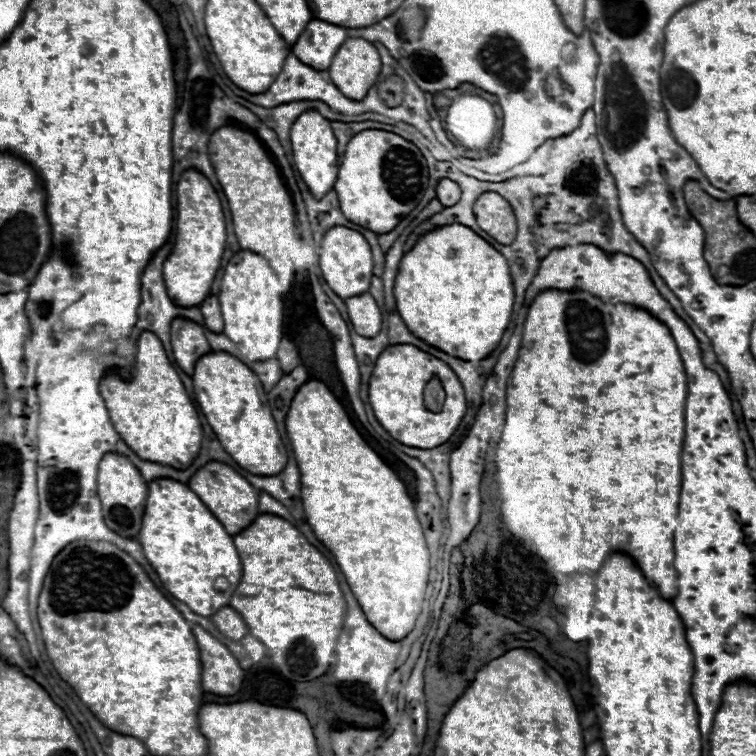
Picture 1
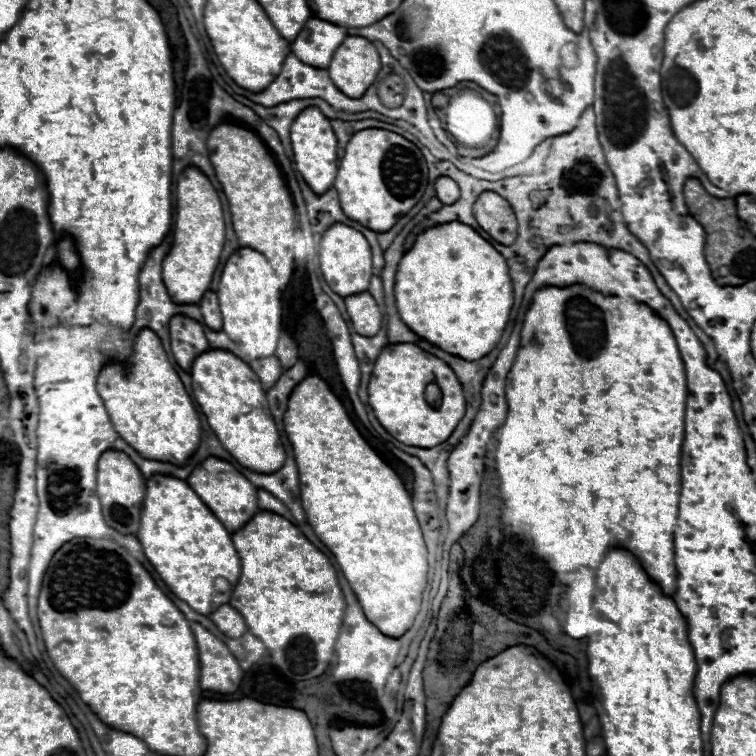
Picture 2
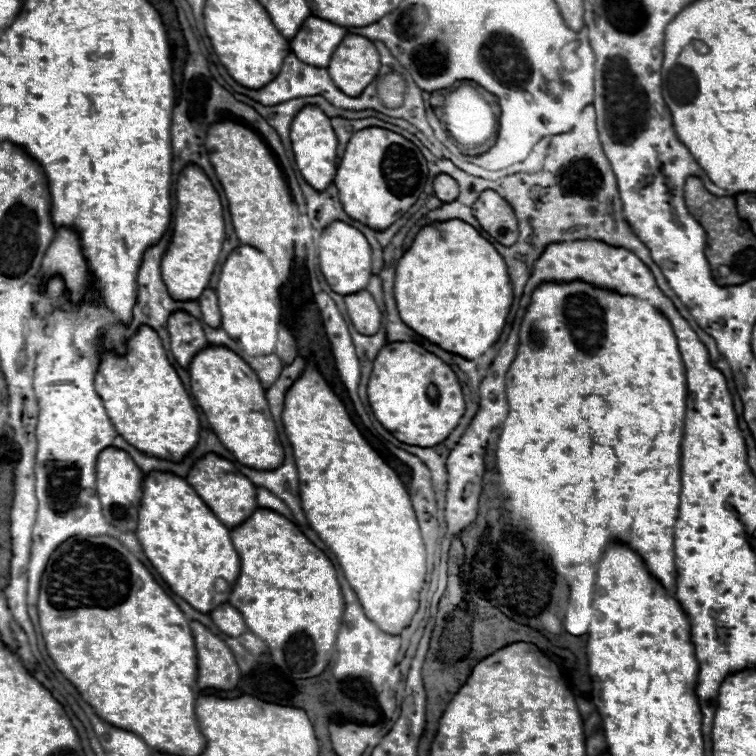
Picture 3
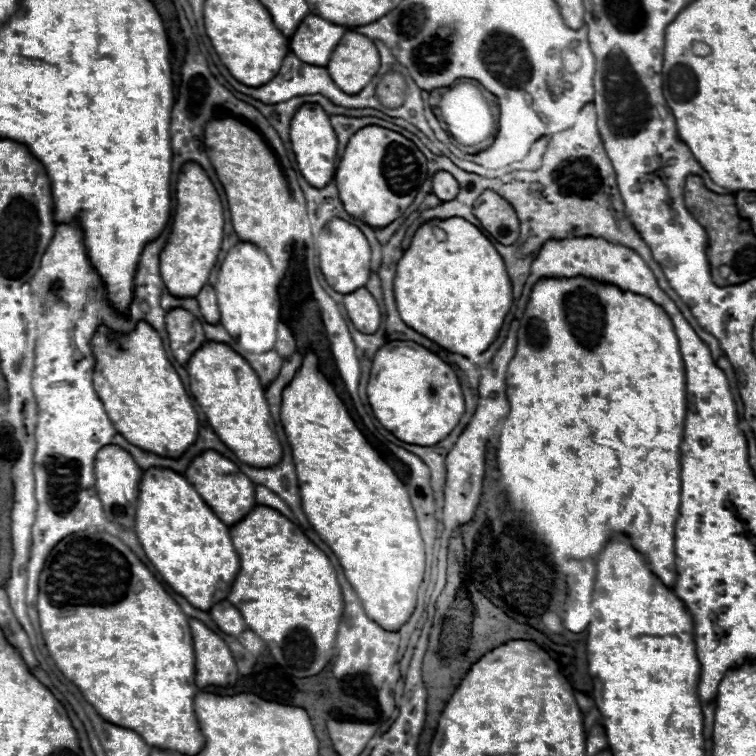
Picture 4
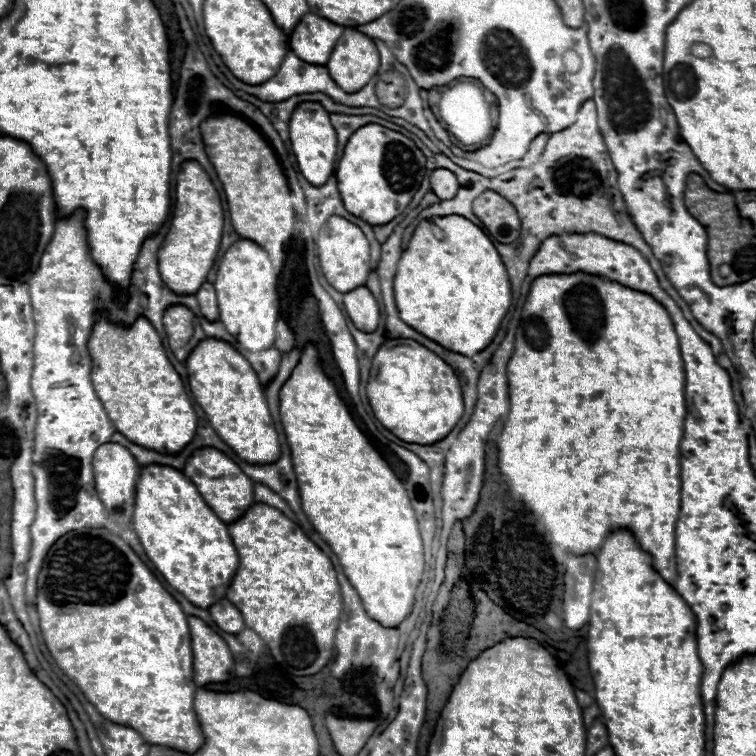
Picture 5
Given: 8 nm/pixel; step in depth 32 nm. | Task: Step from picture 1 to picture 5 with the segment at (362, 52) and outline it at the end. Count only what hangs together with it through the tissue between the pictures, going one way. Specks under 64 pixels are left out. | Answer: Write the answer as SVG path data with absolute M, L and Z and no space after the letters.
M346 28L344 36L340 36L340 42L332 50L326 68L344 92L358 92L380 68L378 50L368 36L354 28Z

